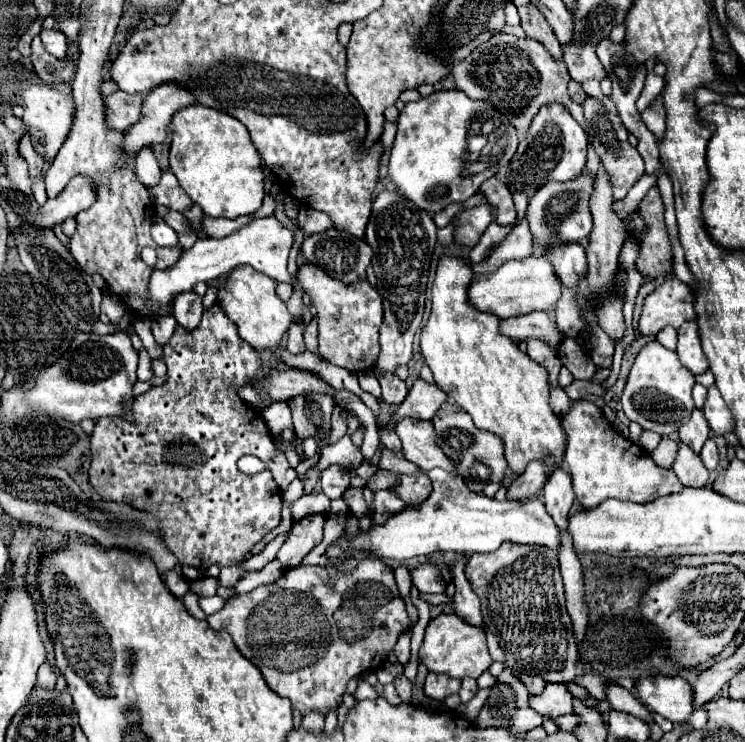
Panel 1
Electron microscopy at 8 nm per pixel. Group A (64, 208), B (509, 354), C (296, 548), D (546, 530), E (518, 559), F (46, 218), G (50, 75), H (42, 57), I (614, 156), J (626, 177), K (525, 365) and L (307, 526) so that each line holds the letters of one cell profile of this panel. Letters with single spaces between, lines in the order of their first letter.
A F
B K
C L
D
E
G H
I J

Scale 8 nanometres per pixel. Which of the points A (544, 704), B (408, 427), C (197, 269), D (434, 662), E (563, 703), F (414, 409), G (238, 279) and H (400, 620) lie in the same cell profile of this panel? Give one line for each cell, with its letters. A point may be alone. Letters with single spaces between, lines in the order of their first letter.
A E
B
C
D
F
G
H

